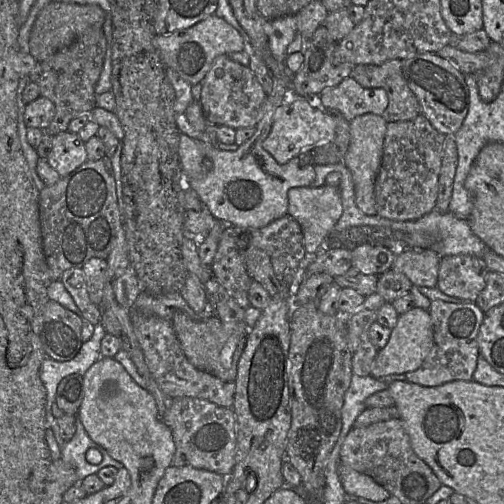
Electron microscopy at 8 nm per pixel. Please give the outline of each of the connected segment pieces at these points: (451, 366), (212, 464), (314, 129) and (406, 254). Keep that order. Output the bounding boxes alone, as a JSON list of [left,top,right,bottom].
[[406,301,485,386],[163,397,236,478],[262,95,335,164],[390,249,442,287]]

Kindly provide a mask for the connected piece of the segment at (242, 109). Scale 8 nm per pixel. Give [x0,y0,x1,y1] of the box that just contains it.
[199,54,267,129]

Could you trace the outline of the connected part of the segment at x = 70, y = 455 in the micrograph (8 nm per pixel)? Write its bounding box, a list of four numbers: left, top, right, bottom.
[60,419,116,485]

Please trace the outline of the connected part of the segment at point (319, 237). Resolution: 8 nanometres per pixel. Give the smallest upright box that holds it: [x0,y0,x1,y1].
[288,185,342,256]

